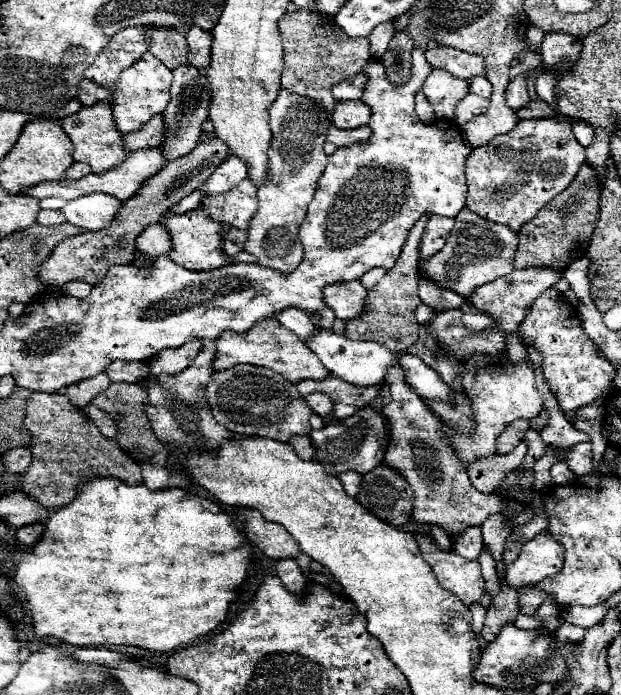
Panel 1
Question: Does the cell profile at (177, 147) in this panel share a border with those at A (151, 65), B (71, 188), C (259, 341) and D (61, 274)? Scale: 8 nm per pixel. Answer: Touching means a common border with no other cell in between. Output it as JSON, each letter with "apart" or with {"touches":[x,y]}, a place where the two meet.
{"A":{"touches":[169,92]},"B":{"touches":[163,153]},"C":"apart","D":{"touches":[184,155]}}

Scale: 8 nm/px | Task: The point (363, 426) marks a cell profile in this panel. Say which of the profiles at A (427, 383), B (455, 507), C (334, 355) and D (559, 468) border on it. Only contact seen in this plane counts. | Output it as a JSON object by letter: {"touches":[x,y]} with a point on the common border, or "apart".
{"A":"apart","B":{"touches":[387,434]},"C":"apart","D":"apart"}

